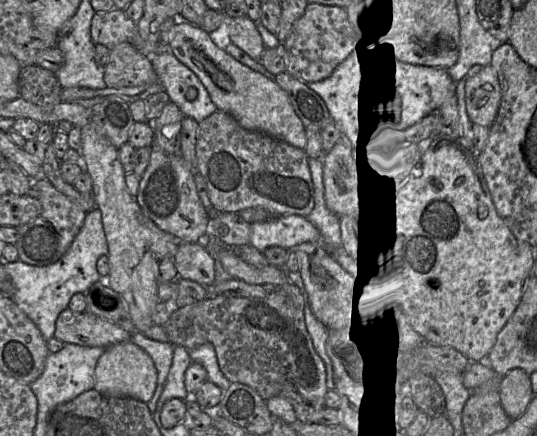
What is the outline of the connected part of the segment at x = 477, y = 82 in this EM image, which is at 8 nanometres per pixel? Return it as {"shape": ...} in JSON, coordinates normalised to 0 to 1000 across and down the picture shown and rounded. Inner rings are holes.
{"shape":[[[912,149],[868,181],[868,255],[879,284],[912,291],[924,273],[933,234],[933,202],[924,163]]]}

